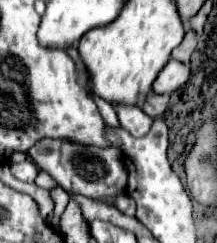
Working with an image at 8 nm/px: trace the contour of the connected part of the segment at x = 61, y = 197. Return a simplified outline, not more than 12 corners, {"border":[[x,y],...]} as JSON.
{"border":[[60,185],[50,189],[54,213],[60,217],[68,193]]}

